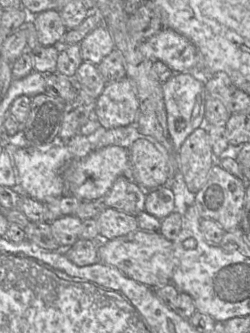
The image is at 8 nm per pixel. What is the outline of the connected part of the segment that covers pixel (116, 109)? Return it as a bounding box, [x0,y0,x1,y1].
[94,77,139,129]

